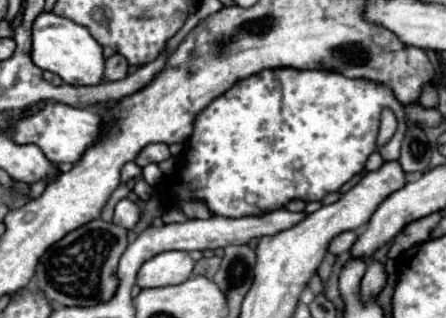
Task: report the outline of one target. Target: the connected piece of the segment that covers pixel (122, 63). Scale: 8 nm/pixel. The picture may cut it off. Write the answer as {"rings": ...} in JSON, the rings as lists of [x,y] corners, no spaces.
{"rings":[[[112,54],[108,60],[106,60],[106,74],[104,74],[104,80],[106,82],[114,82],[114,80],[122,80],[128,76],[128,64],[126,64],[126,58],[124,56],[118,56],[118,54]]]}

